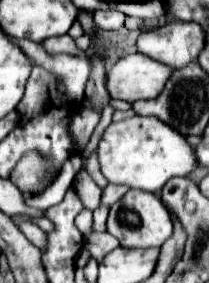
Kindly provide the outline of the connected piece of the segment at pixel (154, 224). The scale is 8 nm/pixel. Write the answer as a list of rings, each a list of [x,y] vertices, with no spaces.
[[[128,190],[112,208],[108,216],[108,232],[120,240],[124,248],[152,248],[162,246],[172,234],[172,218],[158,194],[144,190]]]

